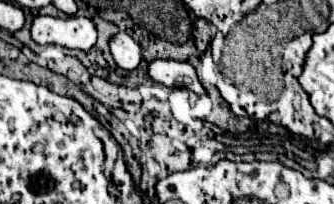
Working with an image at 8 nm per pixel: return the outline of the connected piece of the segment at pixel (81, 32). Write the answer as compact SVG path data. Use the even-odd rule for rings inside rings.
M34 16L30 36L36 44L58 44L76 50L90 50L96 44L96 28L92 20L82 16Z

